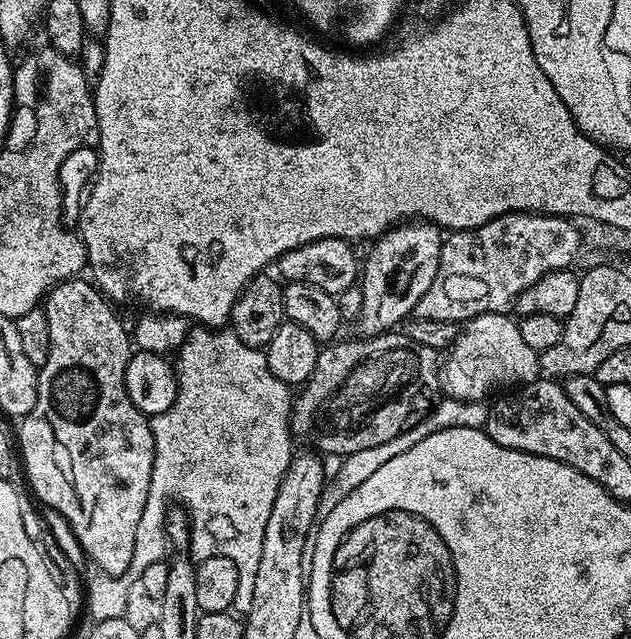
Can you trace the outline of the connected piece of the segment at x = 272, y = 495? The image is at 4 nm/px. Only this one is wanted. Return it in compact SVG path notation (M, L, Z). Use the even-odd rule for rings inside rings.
M208 327L189 328L182 347L175 354L174 372L174 403L150 421L154 447L150 489L142 519L138 519L138 535L134 535L134 553L128 573L138 575L150 567L150 563L165 560L168 497L177 497L190 522L191 551L200 559L225 557L238 567L238 595L234 595L234 606L246 607L254 595L254 575L258 571L266 519L270 519L270 507L274 507L278 487L294 456L294 438L290 432L294 397L288 394L291 393L289 386L270 373L265 350L242 343L228 327L215 331Z

